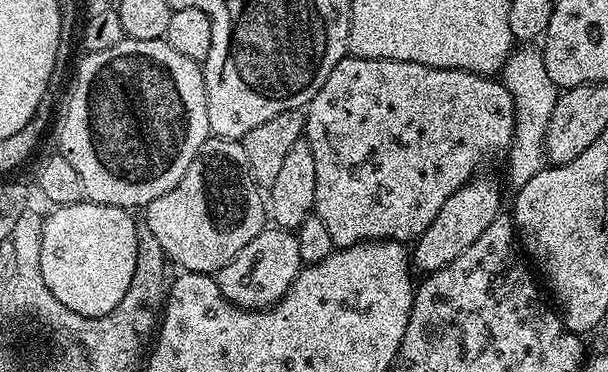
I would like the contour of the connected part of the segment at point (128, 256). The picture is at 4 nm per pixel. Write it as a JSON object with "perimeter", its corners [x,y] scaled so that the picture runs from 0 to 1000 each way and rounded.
{"perimeter":[[[143,535],[84,570],[72,583],[66,688],[76,772],[95,815],[128,847],[153,858],[174,847],[194,825],[219,747],[227,696],[225,586],[212,565]]]}

